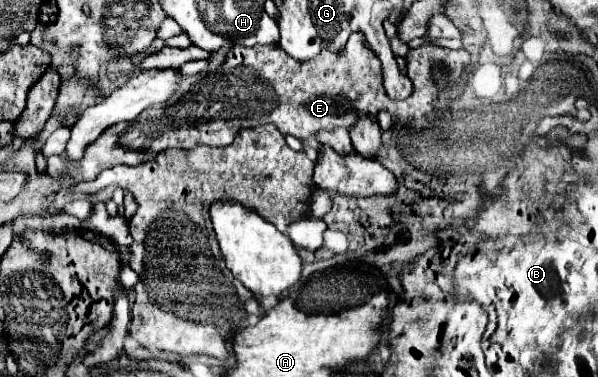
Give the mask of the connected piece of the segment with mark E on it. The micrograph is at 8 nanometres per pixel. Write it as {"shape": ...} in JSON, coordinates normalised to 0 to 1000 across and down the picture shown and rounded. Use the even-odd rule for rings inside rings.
{"shape":[[[594,82],[587,93],[587,103],[577,119],[577,141],[574,146],[557,146],[550,135],[540,135],[537,146],[517,156],[517,162],[493,162],[487,156],[477,135],[470,135],[467,119],[426,119],[426,125],[400,125],[393,119],[383,146],[380,162],[370,183],[363,183],[360,194],[343,199],[319,241],[316,257],[309,257],[306,268],[286,279],[283,289],[242,289],[226,321],[219,326],[196,326],[182,342],[176,342],[162,374],[156,374],[145,395],[139,422],[132,427],[115,427],[105,422],[102,411],[85,411],[79,422],[79,459],[89,475],[102,475],[105,459],[115,464],[125,480],[152,480],[159,475],[172,448],[186,448],[192,438],[206,438],[226,432],[226,411],[232,416],[232,427],[253,422],[259,416],[266,401],[283,395],[283,390],[299,390],[299,395],[323,395],[326,385],[343,382],[351,390],[375,390],[385,385],[391,374],[388,347],[400,347],[406,337],[430,337],[430,332],[443,332],[443,326],[457,326],[463,332],[463,342],[473,358],[493,358],[500,369],[520,369],[527,363],[533,347],[557,347],[564,337],[577,337],[584,347],[584,337],[590,337],[590,326],[597,326],[597,316],[604,310],[604,294],[610,294],[610,305],[624,305],[624,316],[630,310],[634,294],[647,289],[664,321],[671,321],[674,332],[684,332],[694,316],[697,289],[714,305],[727,289],[731,268],[734,268],[734,231],[724,215],[727,194],[737,194],[751,210],[751,236],[761,231],[768,220],[768,210],[774,204],[774,194],[781,188],[781,172],[788,162],[788,146],[781,135],[754,135],[754,130],[741,130],[741,125],[724,125],[724,119],[707,119],[697,125],[691,135],[684,135],[681,146],[681,199],[691,215],[691,252],[677,268],[654,268],[644,247],[640,247],[640,225],[637,225],[637,172],[634,156],[627,151],[627,141],[614,125],[610,114],[610,93],[604,93],[600,82]],[[253,337],[266,337],[256,353],[253,369]]]}

